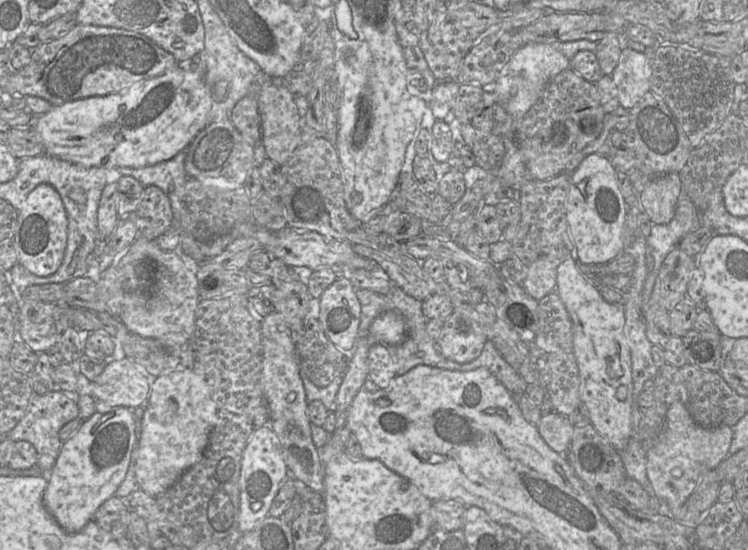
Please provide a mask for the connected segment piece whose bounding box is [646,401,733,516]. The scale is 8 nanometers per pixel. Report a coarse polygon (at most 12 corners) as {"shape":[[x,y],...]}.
{"shape":[[670,405],[646,468],[670,516],[727,458],[732,427]]}

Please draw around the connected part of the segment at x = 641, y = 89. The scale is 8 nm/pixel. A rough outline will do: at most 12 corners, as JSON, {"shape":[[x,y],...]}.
{"shape":[[622,49],[611,77],[630,110],[650,91],[651,57]]}

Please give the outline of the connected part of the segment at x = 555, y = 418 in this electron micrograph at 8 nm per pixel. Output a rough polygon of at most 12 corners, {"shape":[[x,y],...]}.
{"shape":[[554,411],[537,425],[557,453],[568,451],[574,427]]}

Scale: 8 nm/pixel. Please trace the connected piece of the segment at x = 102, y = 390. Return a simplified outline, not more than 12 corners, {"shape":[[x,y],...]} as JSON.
{"shape":[[126,356],[107,360],[91,396],[133,411],[150,386]]}

